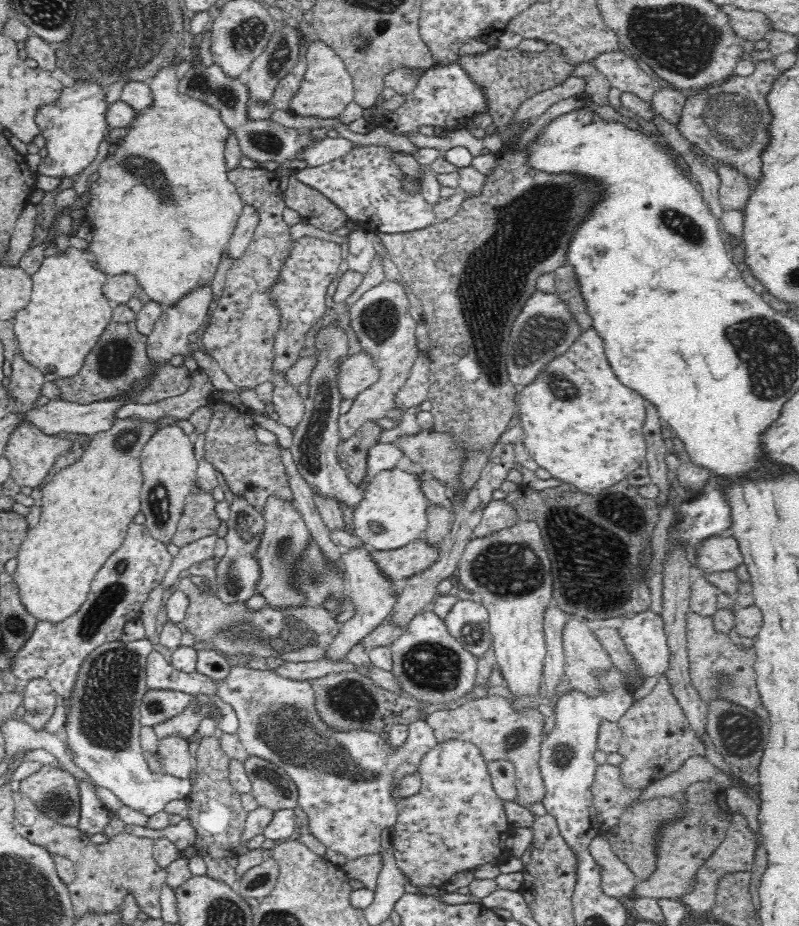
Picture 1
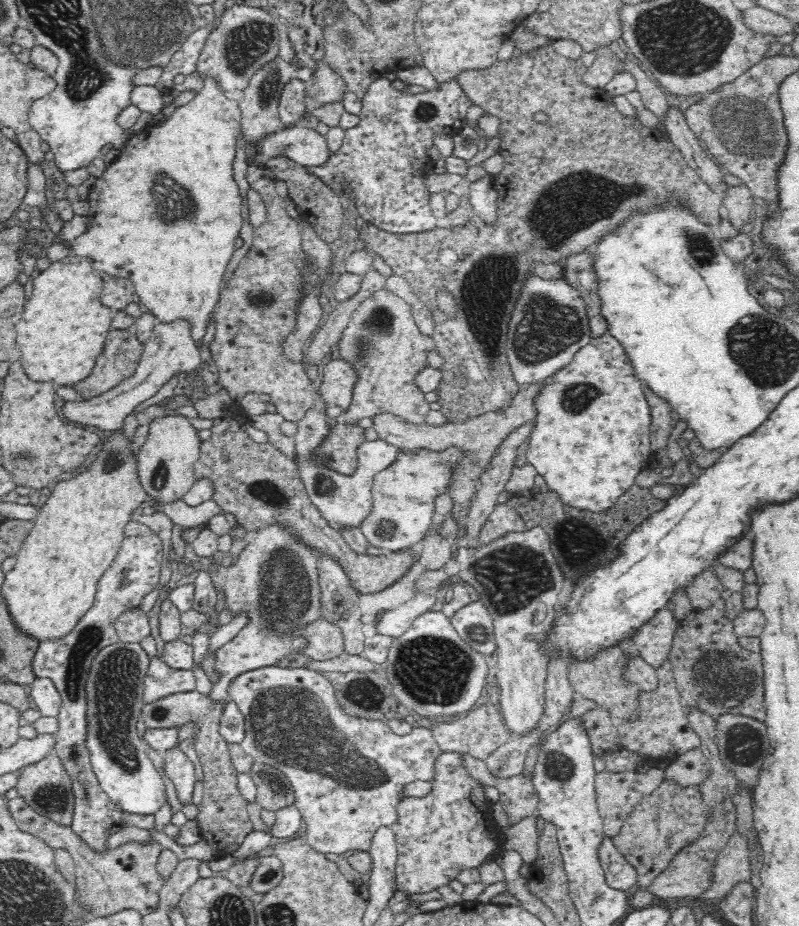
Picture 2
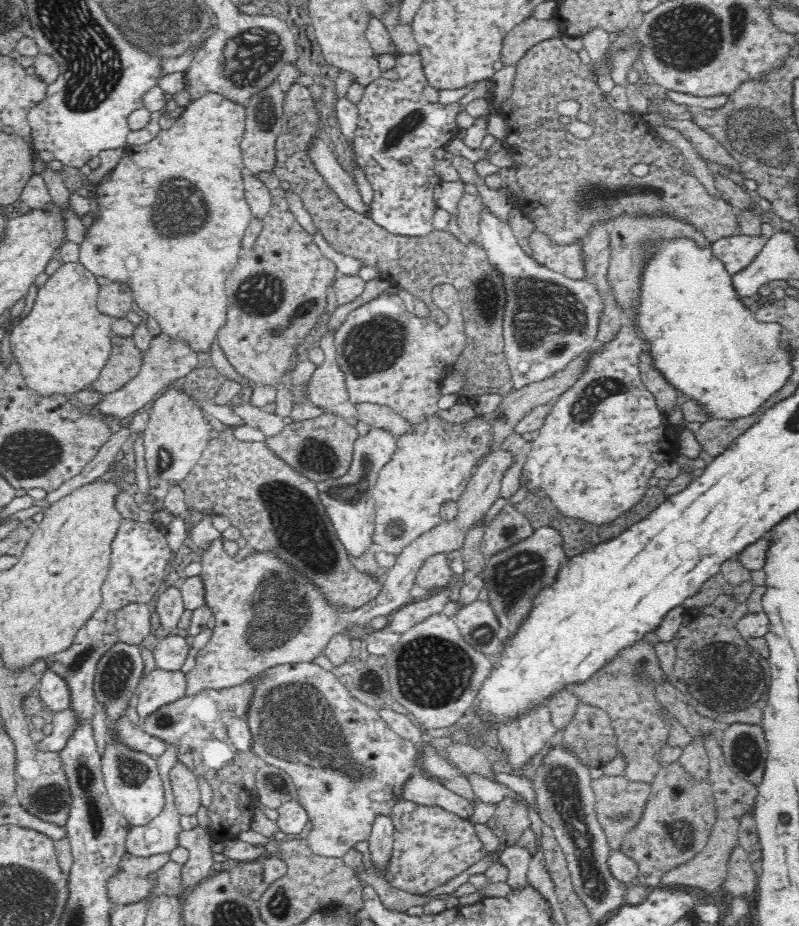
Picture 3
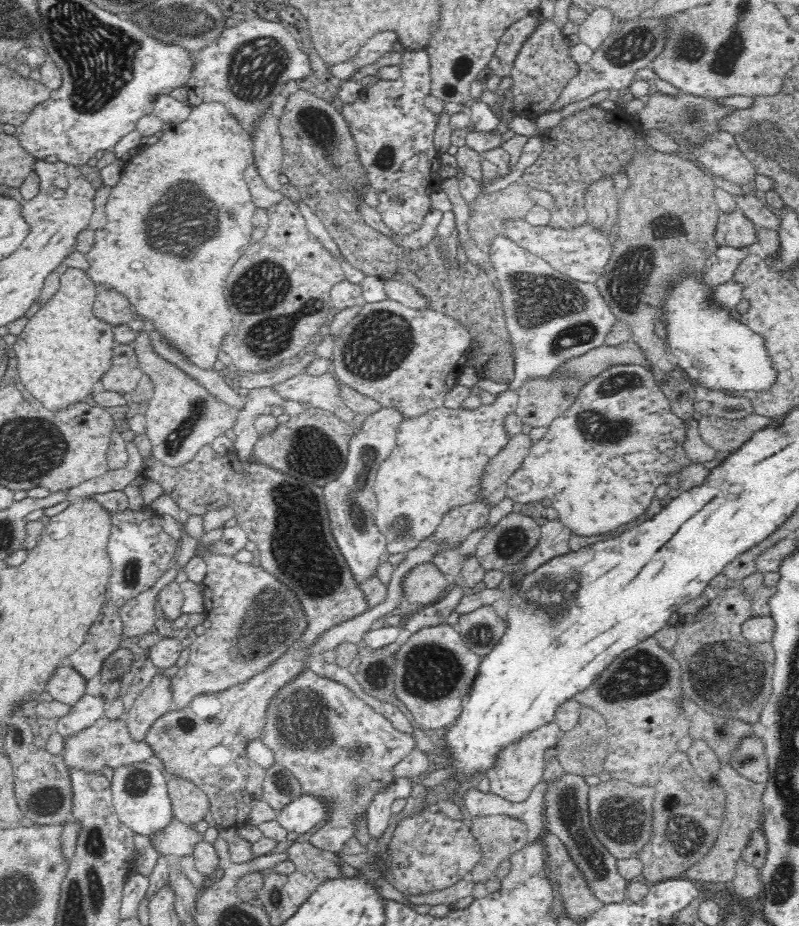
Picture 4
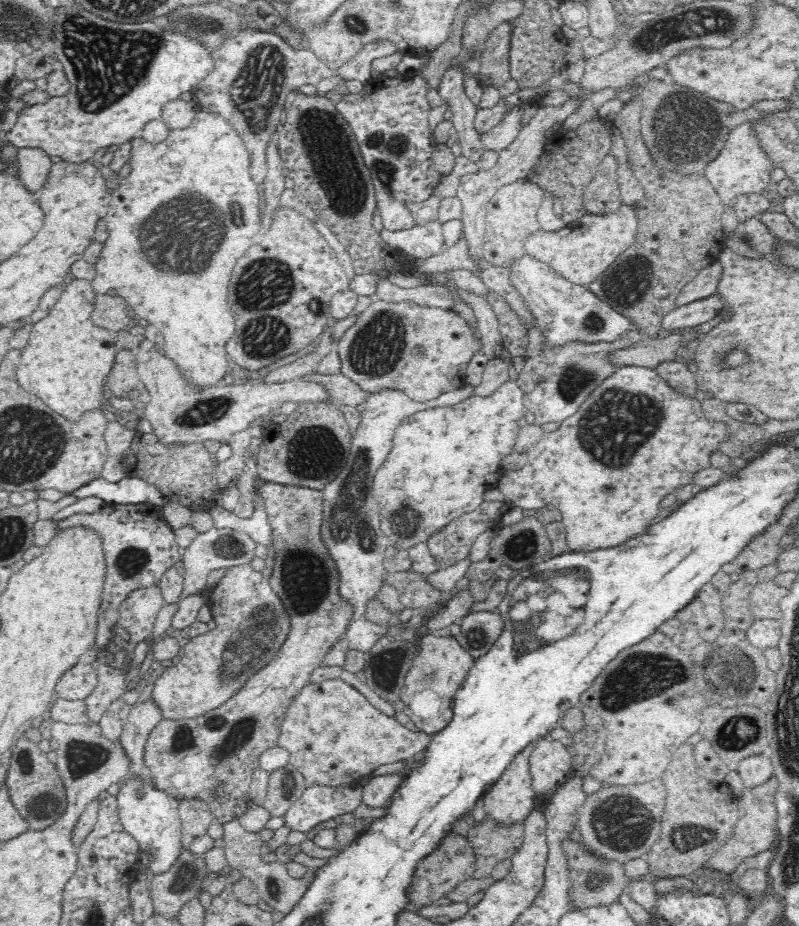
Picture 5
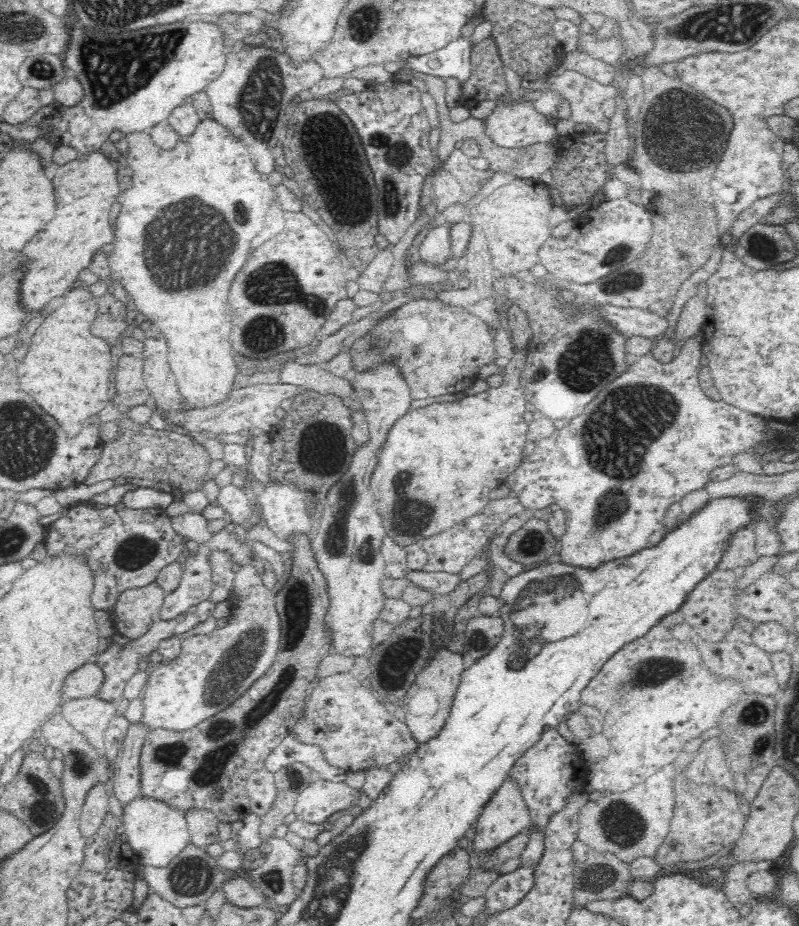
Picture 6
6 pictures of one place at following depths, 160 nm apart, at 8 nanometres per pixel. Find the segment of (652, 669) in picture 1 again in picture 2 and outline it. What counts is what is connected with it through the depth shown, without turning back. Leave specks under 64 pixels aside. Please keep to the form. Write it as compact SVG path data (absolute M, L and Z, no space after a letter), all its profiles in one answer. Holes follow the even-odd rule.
M664 607L654 618L640 626L638 634L632 636L631 643L639 646L639 655L654 668L669 656L679 620L672 609Z

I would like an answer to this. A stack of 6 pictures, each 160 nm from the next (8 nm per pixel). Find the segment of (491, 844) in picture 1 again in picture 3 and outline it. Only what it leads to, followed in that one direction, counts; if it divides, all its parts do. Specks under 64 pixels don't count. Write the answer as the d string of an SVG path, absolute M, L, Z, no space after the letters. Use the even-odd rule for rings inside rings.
M400 798L391 810L391 818L395 831L393 832L393 850L384 870L391 886L408 891L413 895L426 894L434 888L440 888L454 877L459 876L486 856L484 844L478 838L474 823L470 819L460 818L451 812L446 812L438 806L424 806Z

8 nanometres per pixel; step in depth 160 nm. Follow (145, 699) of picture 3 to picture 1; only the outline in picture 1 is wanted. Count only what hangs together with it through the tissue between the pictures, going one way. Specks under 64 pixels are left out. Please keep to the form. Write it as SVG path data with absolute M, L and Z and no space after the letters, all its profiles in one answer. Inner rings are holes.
M153 651L146 664L146 686L148 690L172 690L187 692L193 696L206 694L207 696L220 695L220 699L232 705L238 715L238 736L250 758L267 760L276 767L283 768L289 778L297 787L297 806L308 818L309 833L322 842L326 849L346 856L348 860L356 860L360 856L379 854L380 833L388 827L394 826L398 820L398 801L392 796L394 786L402 782L404 776L420 773L420 762L424 756L436 748L437 740L433 730L425 720L414 720L407 722L409 733L406 740L399 745L392 745L389 738L382 738L379 731L368 731L366 729L350 729L338 731L332 729L320 715L316 707L316 691L314 685L308 680L294 680L284 677L275 670L256 670L248 667L232 667L224 682L214 682L207 675L192 672L184 672L174 668L160 652ZM336 748L346 748L354 762L360 764L360 768L366 768L370 772L378 772L376 780L370 782L350 782L348 778L338 778L324 774L324 770L318 770L312 758L324 758L324 754L340 754Z

